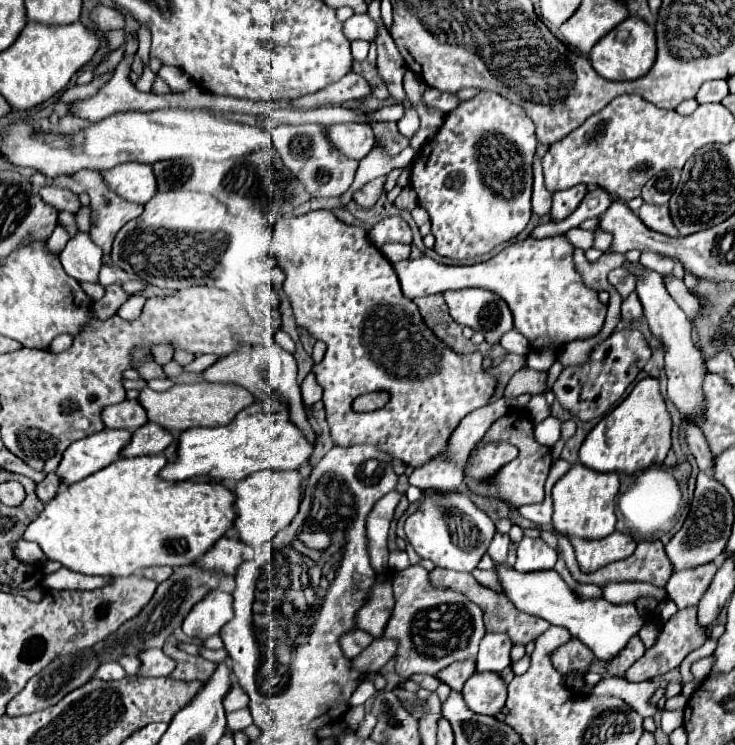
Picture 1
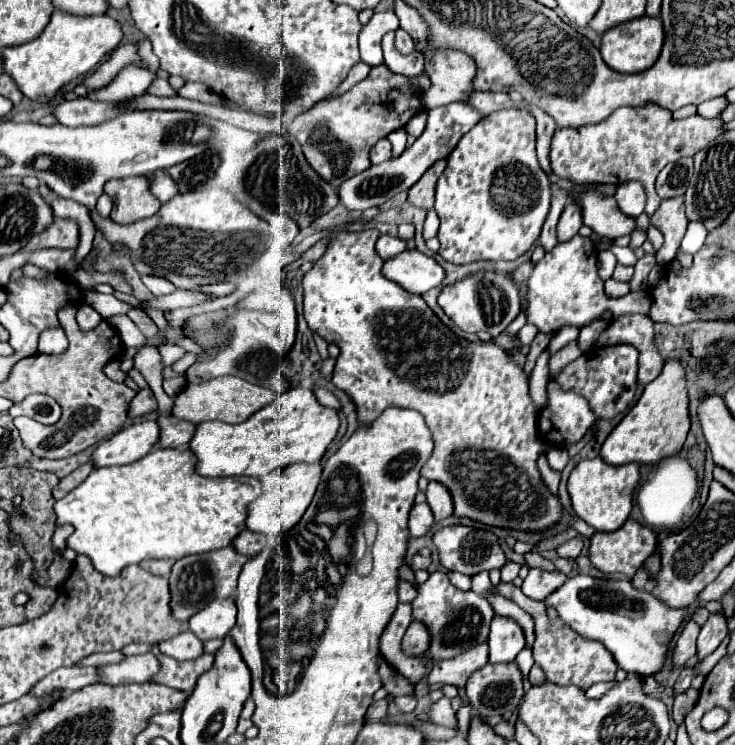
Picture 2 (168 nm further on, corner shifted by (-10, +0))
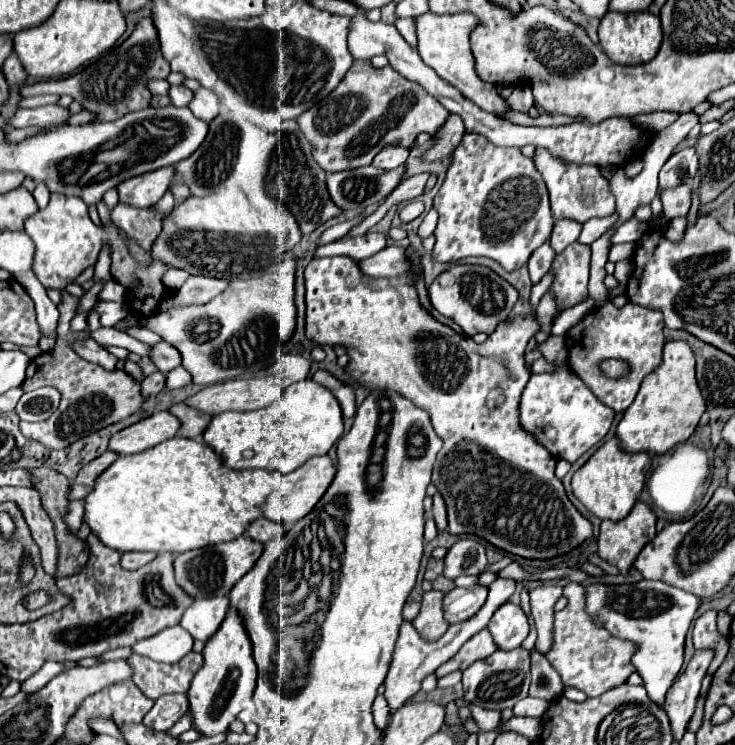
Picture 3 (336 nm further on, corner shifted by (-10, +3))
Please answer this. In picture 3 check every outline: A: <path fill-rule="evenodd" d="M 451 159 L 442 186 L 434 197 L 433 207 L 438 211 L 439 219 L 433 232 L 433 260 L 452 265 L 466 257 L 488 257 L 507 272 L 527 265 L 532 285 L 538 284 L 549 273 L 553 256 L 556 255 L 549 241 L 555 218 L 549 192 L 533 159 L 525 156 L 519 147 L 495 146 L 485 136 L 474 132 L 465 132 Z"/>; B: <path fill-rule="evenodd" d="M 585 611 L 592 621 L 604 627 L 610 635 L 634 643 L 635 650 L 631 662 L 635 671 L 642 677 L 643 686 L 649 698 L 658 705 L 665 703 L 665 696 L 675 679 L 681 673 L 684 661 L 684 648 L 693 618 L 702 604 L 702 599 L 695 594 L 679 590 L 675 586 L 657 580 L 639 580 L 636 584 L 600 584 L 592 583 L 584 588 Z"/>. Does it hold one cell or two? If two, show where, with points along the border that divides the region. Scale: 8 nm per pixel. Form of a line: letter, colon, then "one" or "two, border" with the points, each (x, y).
A: two, border (548, 239), (529, 256), (527, 264)
B: one

